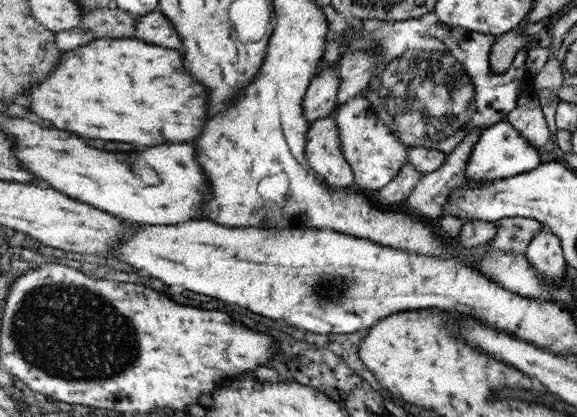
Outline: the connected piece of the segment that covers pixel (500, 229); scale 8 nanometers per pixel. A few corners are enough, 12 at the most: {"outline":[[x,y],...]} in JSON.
{"outline":[[529,217],[497,221],[491,252],[526,254],[544,226]]}

